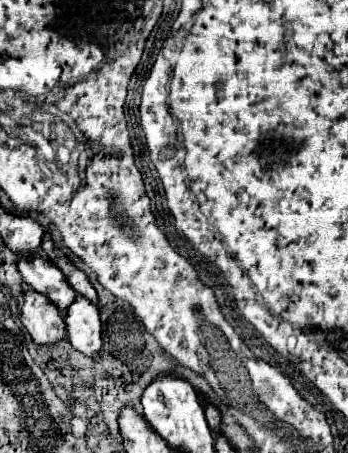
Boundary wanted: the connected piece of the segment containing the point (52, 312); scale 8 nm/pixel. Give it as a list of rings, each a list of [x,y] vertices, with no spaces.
[[[26,290],[24,292],[24,302],[20,306],[20,320],[30,332],[32,340],[36,344],[56,344],[64,340],[66,334],[66,324],[52,300],[46,300],[40,292]]]

